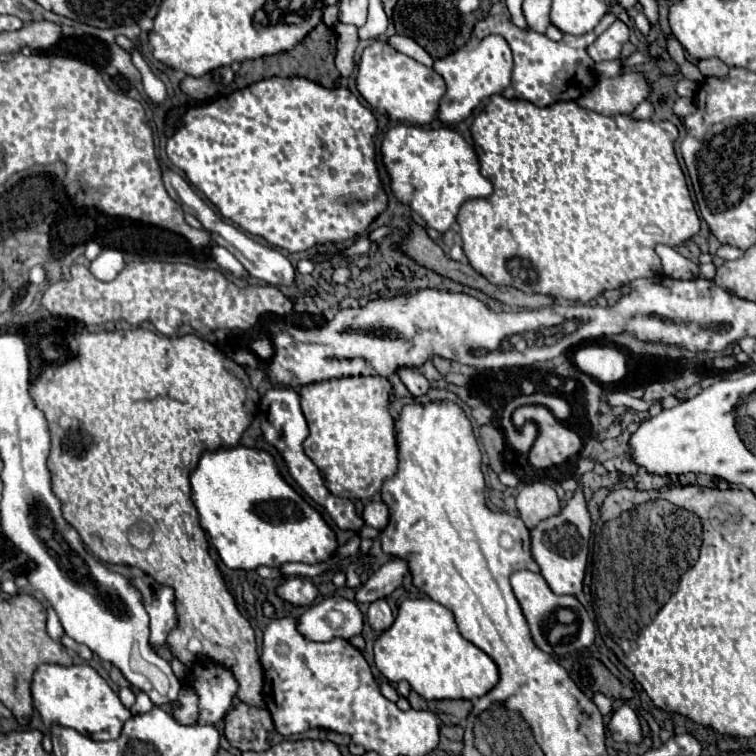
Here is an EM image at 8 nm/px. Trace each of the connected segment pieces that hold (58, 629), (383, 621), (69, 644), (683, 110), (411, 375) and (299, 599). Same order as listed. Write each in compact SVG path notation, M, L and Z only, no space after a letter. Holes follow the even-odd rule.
M49 607L47 609L47 633L53 637L53 639L59 639L63 635L63 627L59 625L59 619L57 619L57 613Z
M379 599L379 601L373 601L373 603L369 605L369 609L367 609L367 621L369 621L369 625L379 633L379 631L391 627L391 623L393 623L393 613L391 613L389 605L387 605L383 599Z
M63 635L63 637L61 637L61 643L63 643L67 649L75 651L81 659L87 659L87 661L89 661L89 659L91 659L91 655L93 655L89 647L85 647L85 645L81 645L81 643L73 641L73 639L71 639L71 637L67 637L67 635Z
M679 97L673 111L675 111L675 115L677 115L679 119L683 119L685 115L691 115L691 113L695 111L695 103L693 103L691 99L681 99L681 97ZM685 101L687 101L687 103L685 103Z
M399 369L397 375L401 377L401 381L403 381L405 387L411 391L413 397L425 397L427 391L431 389L431 383L429 383L419 371L413 371L413 369Z
M289 577L289 591L284 591L282 585L279 585L276 593L280 598L293 605L309 607L315 601L315 597L319 595L319 589L307 577Z

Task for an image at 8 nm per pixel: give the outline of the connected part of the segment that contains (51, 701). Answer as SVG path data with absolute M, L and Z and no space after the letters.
M87 663L69 667L41 665L33 675L31 695L33 707L39 711L47 729L51 729L53 725L61 725L97 741L119 739L123 725L133 717L131 711L121 703L119 695L109 687L109 683Z

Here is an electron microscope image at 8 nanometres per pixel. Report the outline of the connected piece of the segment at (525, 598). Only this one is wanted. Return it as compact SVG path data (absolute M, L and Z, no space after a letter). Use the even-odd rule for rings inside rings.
M517 571L511 575L511 587L513 593L523 609L523 615L531 627L531 635L535 645L551 655L567 655L579 649L585 649L589 645L593 645L595 639L595 623L589 619L585 607L571 595L555 595L547 581L543 579L541 573L533 573L533 571ZM559 609L569 609L573 611L573 623L567 621L555 621Z

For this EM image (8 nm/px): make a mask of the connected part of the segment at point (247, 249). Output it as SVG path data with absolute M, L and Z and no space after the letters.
M165 171L165 173L163 173L163 181L165 181L167 193L183 207L183 211L185 211L185 213L191 213L191 215L211 233L211 239L213 239L217 245L229 249L229 251L237 257L237 261L245 267L245 271L247 271L251 277L261 279L261 281L271 283L271 285L281 285L281 283L283 283L283 285L291 285L291 283L295 281L295 269L293 269L293 265L291 265L279 251L275 251L275 249L271 249L271 247L267 247L267 245L261 245L261 243L249 239L249 237L243 235L239 229L235 229L231 223L227 223L223 217L219 217L219 215L187 185L185 179L181 179L181 177L179 177L177 173L173 173L173 171Z

